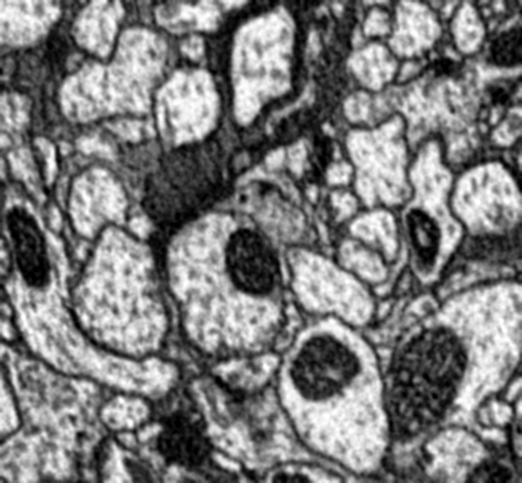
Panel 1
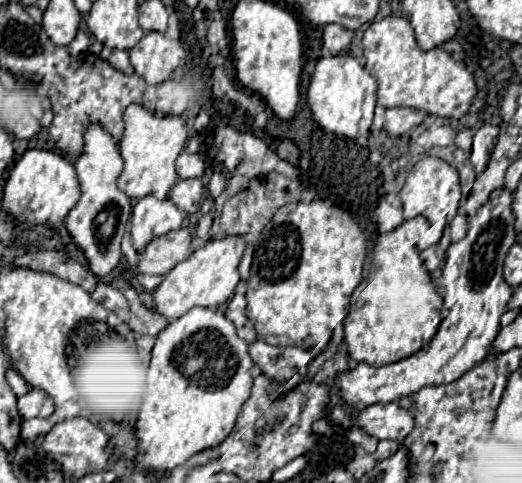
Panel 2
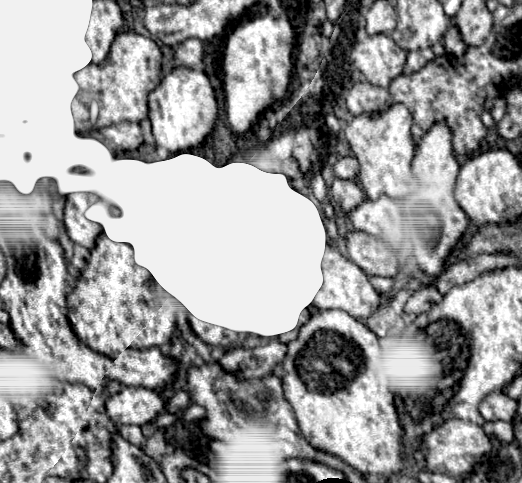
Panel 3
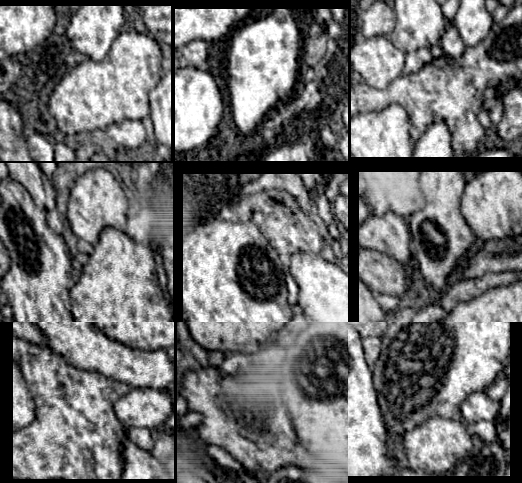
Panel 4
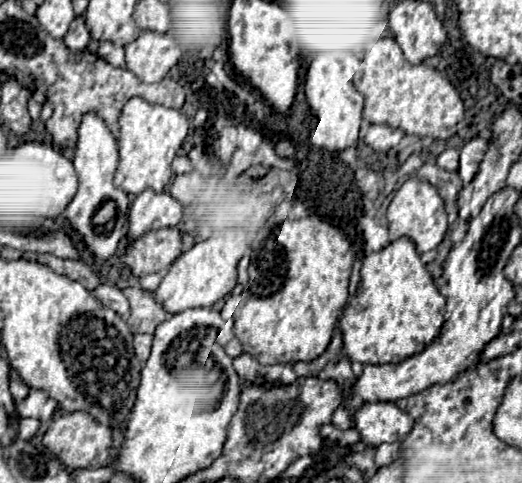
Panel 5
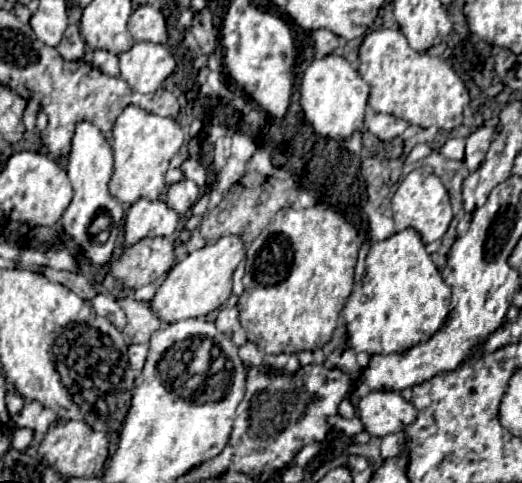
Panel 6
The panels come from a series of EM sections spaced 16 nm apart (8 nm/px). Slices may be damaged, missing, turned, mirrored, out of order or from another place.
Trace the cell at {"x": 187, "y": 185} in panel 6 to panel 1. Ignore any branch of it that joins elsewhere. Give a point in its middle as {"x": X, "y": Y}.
{"x": 343, "y": 204}

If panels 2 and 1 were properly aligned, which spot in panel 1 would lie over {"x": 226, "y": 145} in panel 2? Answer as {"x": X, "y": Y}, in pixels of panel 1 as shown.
{"x": 303, "y": 154}

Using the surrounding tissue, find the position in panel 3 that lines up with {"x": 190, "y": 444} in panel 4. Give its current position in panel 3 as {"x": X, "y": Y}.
{"x": 192, "y": 438}

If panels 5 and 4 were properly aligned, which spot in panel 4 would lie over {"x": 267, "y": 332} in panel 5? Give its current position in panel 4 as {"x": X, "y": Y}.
{"x": 252, "y": 322}

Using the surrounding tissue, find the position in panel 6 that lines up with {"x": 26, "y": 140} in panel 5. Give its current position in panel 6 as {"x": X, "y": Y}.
{"x": 21, "y": 150}

